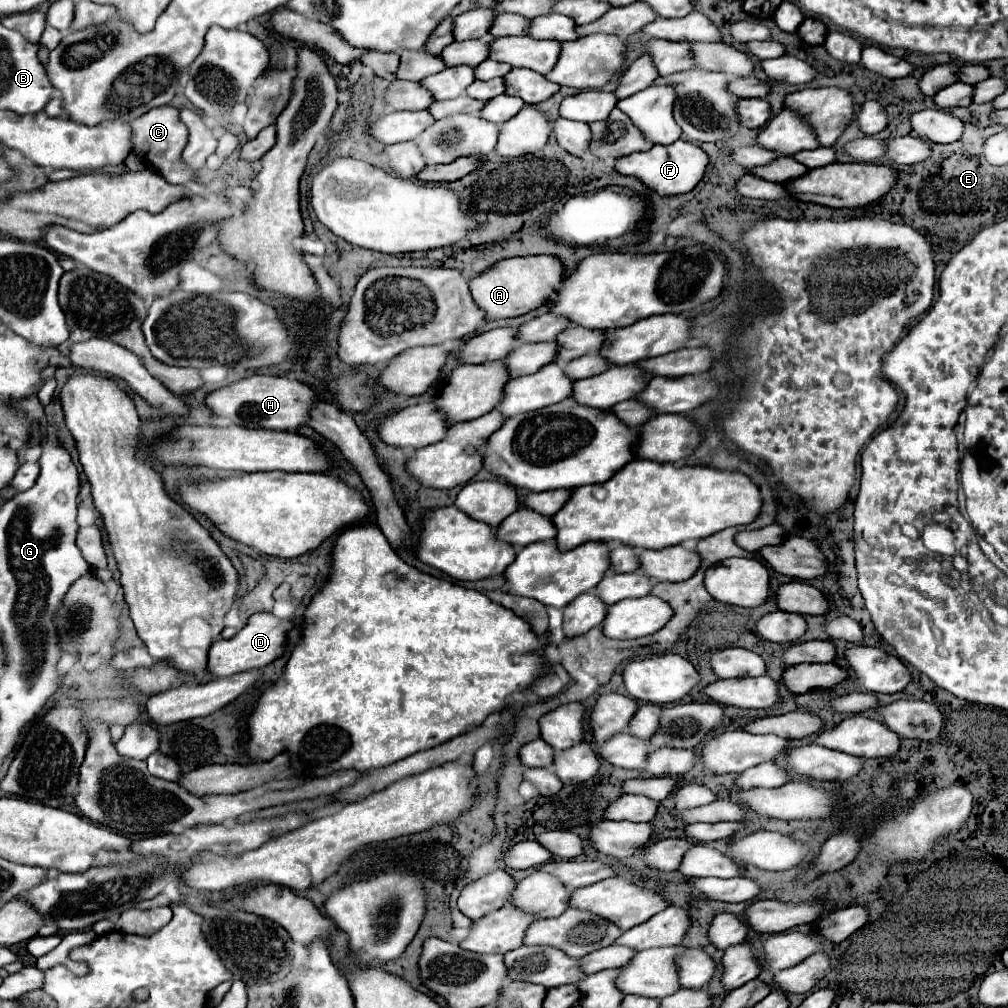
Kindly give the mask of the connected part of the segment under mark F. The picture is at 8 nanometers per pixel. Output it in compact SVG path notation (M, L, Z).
M677 140L669 146L655 144L647 152L635 152L635 154L629 154L625 158L617 158L615 170L623 176L639 178L647 188L651 188L659 196L675 196L675 194L691 192L699 184L699 180L703 178L707 164L709 164L709 158L699 146L695 146L691 142Z

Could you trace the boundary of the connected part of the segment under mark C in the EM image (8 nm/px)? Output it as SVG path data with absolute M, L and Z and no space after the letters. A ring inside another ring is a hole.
M161 106L145 112L145 116L131 122L131 142L133 152L143 160L143 164L153 164L153 168L169 182L169 184L189 184L197 182L197 172L185 166L181 152L187 146L188 129L181 118L179 110L173 106Z

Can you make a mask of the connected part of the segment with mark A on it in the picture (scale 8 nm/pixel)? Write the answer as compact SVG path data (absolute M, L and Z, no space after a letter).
M553 256L505 258L495 262L493 268L471 278L469 288L475 304L485 312L487 320L499 320L527 314L545 304L547 300L551 300L561 288L561 278L563 278L563 264Z

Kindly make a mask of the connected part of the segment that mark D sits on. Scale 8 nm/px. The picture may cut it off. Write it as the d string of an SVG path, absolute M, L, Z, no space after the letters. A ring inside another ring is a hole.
M259 612L249 618L245 628L237 632L231 640L217 640L209 648L209 660L207 660L207 674L209 678L227 678L245 670L255 670L271 664L277 660L287 642L287 632L293 630L291 620L279 620L269 612Z

